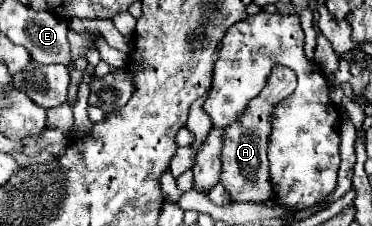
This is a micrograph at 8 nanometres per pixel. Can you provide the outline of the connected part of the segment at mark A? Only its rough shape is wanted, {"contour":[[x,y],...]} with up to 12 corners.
{"contour":[[274,68],[226,128],[220,182],[234,202],[272,204],[276,104],[296,88]]}

